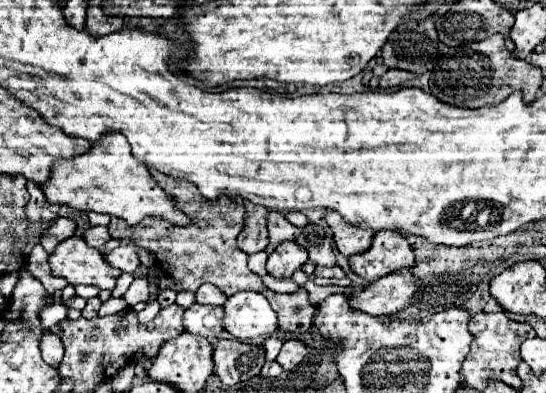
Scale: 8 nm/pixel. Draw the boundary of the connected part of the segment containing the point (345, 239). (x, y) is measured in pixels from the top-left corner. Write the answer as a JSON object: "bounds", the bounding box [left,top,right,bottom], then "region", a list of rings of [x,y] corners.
{"bounds":[325,212,375,256],"region":[[[327,212],[325,220],[327,220],[329,228],[333,230],[333,240],[343,256],[361,254],[361,252],[369,250],[373,234],[375,234],[373,230],[363,230],[363,228],[355,228],[351,224],[347,224],[337,212]]]}

